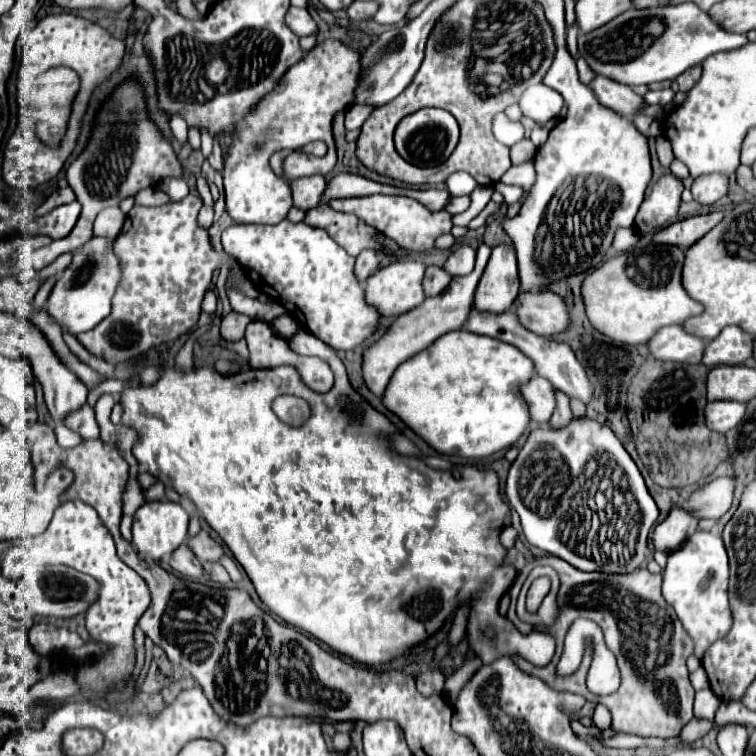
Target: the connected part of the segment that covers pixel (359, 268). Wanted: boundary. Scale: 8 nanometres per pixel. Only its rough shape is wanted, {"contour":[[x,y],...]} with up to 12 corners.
{"contour":[[363,249],[357,255],[355,273],[367,281],[379,269],[379,253]]}

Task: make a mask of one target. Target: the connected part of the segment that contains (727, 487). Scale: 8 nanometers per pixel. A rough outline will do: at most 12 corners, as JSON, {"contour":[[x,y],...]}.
{"contour":[[719,477],[679,505],[719,519],[733,503],[735,477]]}

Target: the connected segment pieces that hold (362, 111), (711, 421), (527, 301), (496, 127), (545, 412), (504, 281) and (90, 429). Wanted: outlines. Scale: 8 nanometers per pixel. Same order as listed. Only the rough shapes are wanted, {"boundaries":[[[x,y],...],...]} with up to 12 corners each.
{"boundaries":[[[351,107],[345,117],[347,131],[361,129],[373,109]],[[713,401],[705,407],[707,427],[727,433],[745,417],[745,403]],[[553,291],[523,293],[521,325],[543,337],[571,325],[565,299]],[[503,113],[493,123],[493,133],[501,143],[513,145],[519,123],[509,121]],[[537,375],[521,393],[533,425],[545,427],[557,407],[553,385]],[[513,245],[493,247],[475,309],[505,313],[519,293]],[[89,405],[65,421],[83,439],[99,439],[99,425]]]}

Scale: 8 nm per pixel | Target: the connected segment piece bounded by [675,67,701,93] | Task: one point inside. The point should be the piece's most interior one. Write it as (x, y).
(689, 78)

